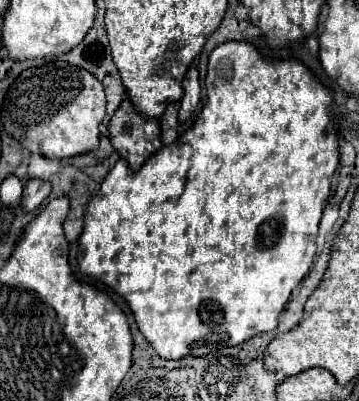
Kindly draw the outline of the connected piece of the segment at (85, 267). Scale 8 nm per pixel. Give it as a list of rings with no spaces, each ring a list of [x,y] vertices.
[[[229,41],[213,49],[207,65],[207,103],[197,115],[191,129],[187,129],[177,143],[157,151],[139,171],[131,171],[125,161],[117,161],[101,183],[101,189],[91,197],[85,211],[85,225],[79,237],[79,247],[83,251],[83,261],[79,271],[83,275],[99,279],[103,285],[111,287],[121,295],[139,327],[143,337],[151,343],[163,359],[181,359],[187,355],[203,357],[213,349],[239,345],[259,333],[273,331],[277,327],[279,313],[283,311],[291,291],[301,283],[315,257],[315,235],[321,219],[323,205],[331,195],[331,177],[339,167],[339,131],[332,120],[331,105],[333,93],[315,81],[313,73],[299,61],[267,61],[263,59],[251,43]]]

